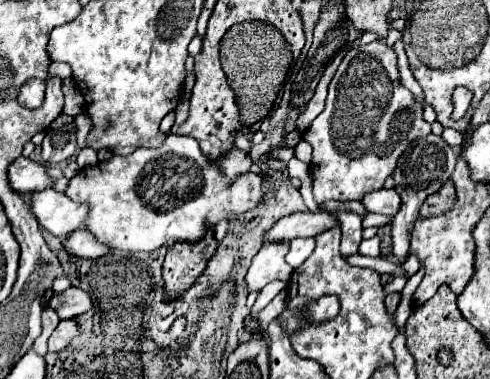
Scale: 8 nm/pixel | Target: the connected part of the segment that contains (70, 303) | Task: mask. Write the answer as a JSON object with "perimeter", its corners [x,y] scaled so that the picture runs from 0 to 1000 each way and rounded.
{"perimeter":[[[139,760],[139,765],[122,770],[122,776],[110,770],[110,781],[98,797],[98,813],[106,813],[127,844],[139,844],[139,839],[163,834],[180,813],[188,813],[188,792],[171,765]]]}

